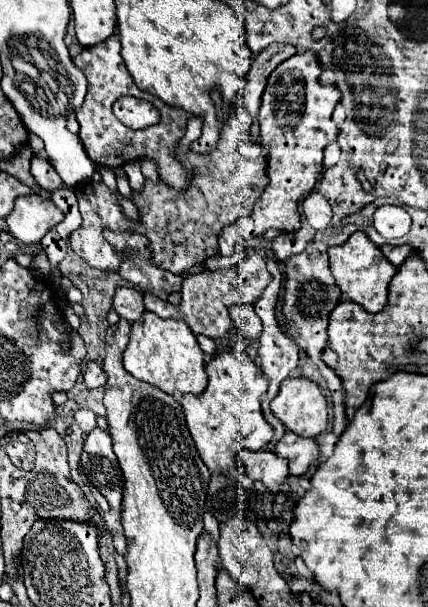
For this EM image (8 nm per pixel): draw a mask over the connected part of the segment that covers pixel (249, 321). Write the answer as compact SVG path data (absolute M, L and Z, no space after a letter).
M233 305L231 317L247 339L257 339L261 335L261 319L255 315L253 305Z

